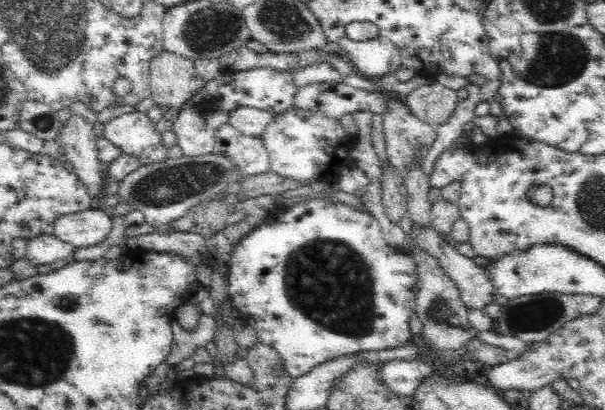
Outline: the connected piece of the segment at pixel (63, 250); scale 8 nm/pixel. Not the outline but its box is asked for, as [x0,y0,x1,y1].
[24,236,74,267]

